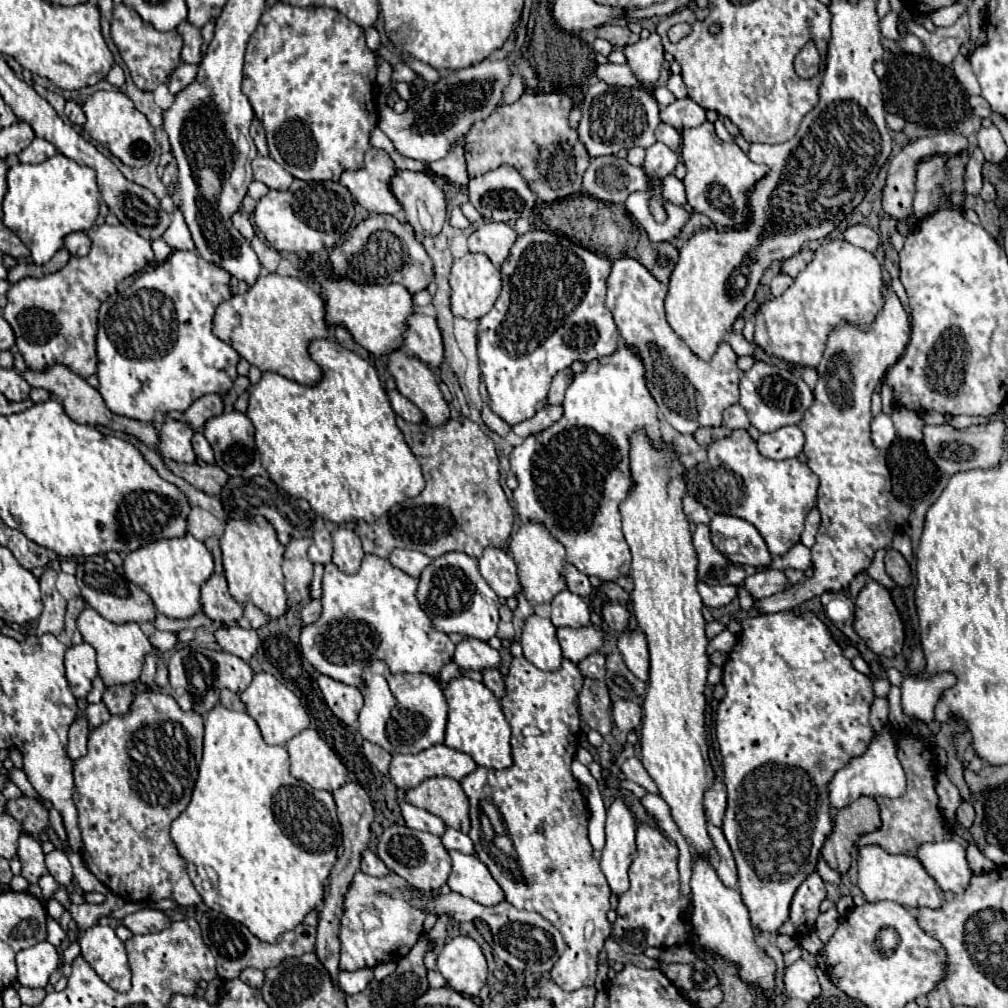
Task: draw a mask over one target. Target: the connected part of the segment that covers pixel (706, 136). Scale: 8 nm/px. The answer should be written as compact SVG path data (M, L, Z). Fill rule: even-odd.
M712 122L682 130L682 156L688 168L688 174L684 178L686 196L694 212L706 214L722 230L744 228L750 220L748 192L758 180L768 174L768 166L752 162L738 144L722 142L714 132Z

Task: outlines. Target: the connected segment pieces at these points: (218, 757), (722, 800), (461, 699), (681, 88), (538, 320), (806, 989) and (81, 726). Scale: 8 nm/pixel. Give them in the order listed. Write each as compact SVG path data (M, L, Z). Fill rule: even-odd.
M218 704L216 708L212 708L212 712L206 716L206 732L204 732L204 758L200 762L200 772L198 772L198 780L192 792L192 800L188 804L188 808L172 822L170 826L170 836L176 844L176 848L180 850L180 854L186 858L188 862L188 872L190 872L190 880L196 886L196 890L200 892L204 904L216 912L224 912L224 916L244 924L246 928L250 928L250 932L254 936L258 936L264 942L278 942L278 936L296 928L310 910L314 910L318 906L318 902L322 902L324 898L324 886L328 880L328 874L336 862L336 844L342 842L340 836L340 822L336 816L336 804L330 792L326 790L316 790L310 784L304 784L300 780L296 780L290 770L288 770L288 752L284 746L268 746L262 740L260 728L254 722L252 716L248 716L248 712L236 712L236 710L228 710L222 704ZM282 824L290 824L290 836L284 832Z
M714 780L712 788L704 792L704 810L712 824L722 826L722 818L726 812L726 788L720 780Z
M456 678L448 682L444 690L448 700L448 724L446 724L446 746L456 748L472 756L478 766L504 770L512 766L510 752L510 726L504 718L500 700L482 684L470 678Z
M672 74L666 86L668 86L668 90L670 90L676 98L686 98L686 96L688 96L686 86L684 86L684 82L682 82L682 76L680 76L680 74Z
M532 230L516 238L502 264L502 292L494 308L478 324L480 372L490 392L492 410L510 426L532 418L546 406L552 376L572 362L608 356L618 348L618 330L606 308L606 278L610 262L550 230Z
M798 958L794 964L786 966L784 992L790 998L798 998L804 1002L812 1002L816 996L820 996L820 984L814 966L804 958Z
M78 716L76 722L70 726L70 732L68 732L66 756L70 760L78 760L78 758L86 756L86 740L88 740L88 734L90 734L88 722L84 720L84 716Z

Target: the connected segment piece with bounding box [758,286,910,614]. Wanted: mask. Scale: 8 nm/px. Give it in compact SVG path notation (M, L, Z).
M888 286L884 292L884 306L880 314L874 318L874 322L868 328L858 328L852 324L840 324L836 326L826 342L824 356L818 364L818 382L814 388L814 404L804 412L804 418L800 420L798 428L806 436L804 454L808 456L810 470L820 478L818 486L818 508L822 514L822 522L816 534L816 542L812 546L812 562L814 562L814 576L804 582L804 588L792 588L782 590L778 594L772 594L770 598L758 600L758 612L762 614L774 614L782 610L790 610L806 602L808 598L820 596L822 592L842 592L850 586L854 576L868 568L874 552L878 548L888 548L892 542L892 536L902 530L908 522L910 506L902 504L892 496L892 484L890 484L890 472L886 466L886 458L880 450L872 448L870 440L870 396L876 390L876 386L882 382L886 370L900 358L900 354L906 348L906 342L910 338L910 320L904 312L896 292Z

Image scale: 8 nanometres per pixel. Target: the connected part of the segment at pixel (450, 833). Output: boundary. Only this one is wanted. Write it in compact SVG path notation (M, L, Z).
M446 828L444 836L442 836L442 842L444 842L444 846L448 850L458 850L462 854L476 854L472 840L466 834L462 834L462 832L454 830L454 828Z

